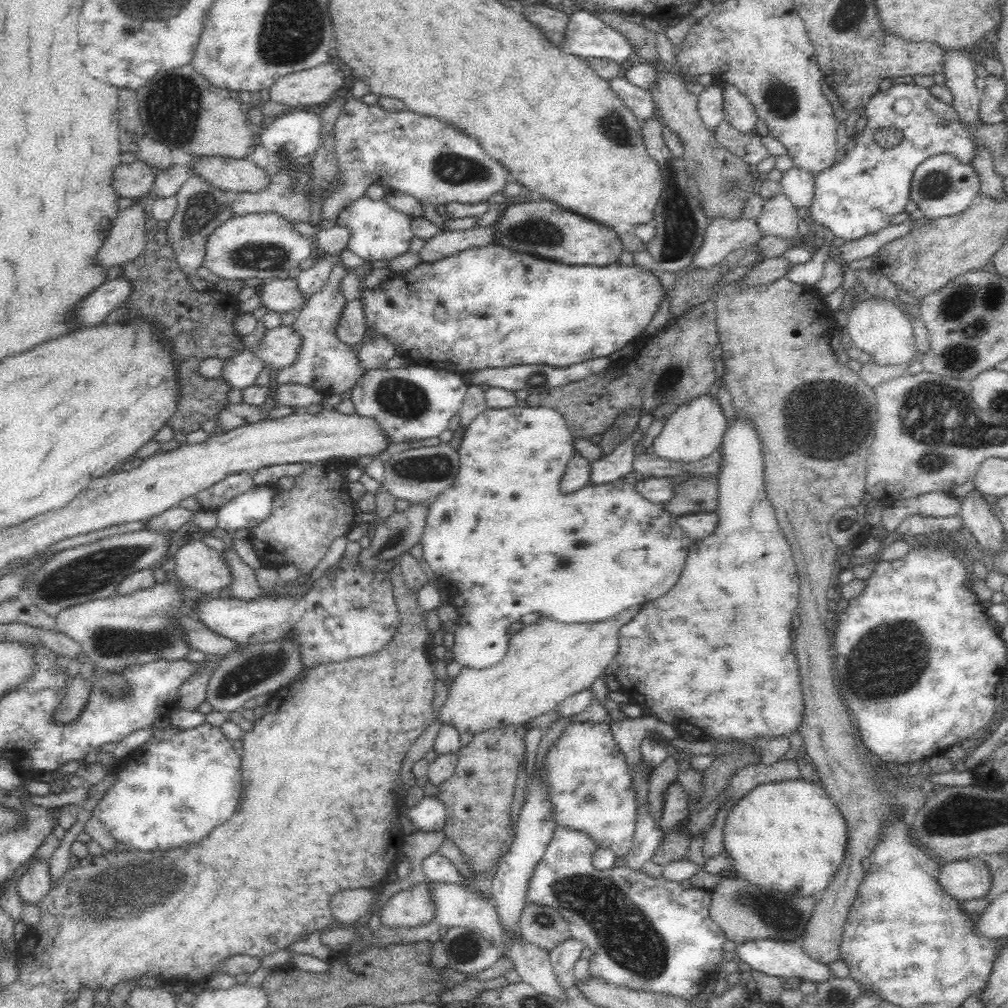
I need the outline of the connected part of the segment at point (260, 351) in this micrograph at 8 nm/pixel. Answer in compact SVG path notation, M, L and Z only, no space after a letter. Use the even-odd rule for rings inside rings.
M280 326L266 330L262 344L250 350L263 362L263 368L271 370L289 367L300 352L302 337L292 327Z

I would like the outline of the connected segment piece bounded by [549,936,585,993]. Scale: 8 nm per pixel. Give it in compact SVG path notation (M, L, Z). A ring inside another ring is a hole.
M571 936L549 951L549 959L556 973L558 985L568 993L575 992L574 964L580 958L584 947L580 941Z

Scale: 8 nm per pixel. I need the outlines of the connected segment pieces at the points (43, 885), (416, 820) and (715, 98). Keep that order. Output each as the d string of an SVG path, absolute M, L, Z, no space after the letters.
M38 859L17 881L21 903L38 905L52 888L49 860Z
M425 795L414 808L401 808L399 817L410 820L420 831L432 832L444 829L448 818L446 804L435 795Z
M716 79L697 96L697 107L704 126L712 133L724 121L723 82Z

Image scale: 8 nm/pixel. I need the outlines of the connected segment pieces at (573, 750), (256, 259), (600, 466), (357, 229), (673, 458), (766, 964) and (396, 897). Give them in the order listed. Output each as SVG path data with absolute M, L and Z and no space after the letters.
M575 721L568 724L546 754L543 782L550 795L553 816L558 826L582 831L588 838L596 841L599 848L610 848L617 857L626 856L632 846L634 831L638 824L638 804L628 761L614 740L608 721Z
M272 212L233 216L210 233L205 245L202 266L220 277L222 284L227 280L259 278L265 281L286 276L316 252L314 243L298 233L292 222Z
M637 427L624 442L620 442L614 452L591 461L590 486L597 487L599 484L614 482L628 475L633 470L633 458L636 456L640 443L644 438Z
M366 195L350 201L337 216L338 226L350 229L347 248L364 260L386 260L409 251L409 244L414 237L411 229L412 218L392 208L384 199L372 200Z
M707 394L696 396L689 402L682 404L673 416L667 419L662 431L653 440L653 453L659 458L670 462L696 462L721 446L723 432L726 430L728 419L714 399Z
M770 939L749 940L736 944L735 954L735 959L737 961L745 962L750 966L750 968L763 972L768 976L787 976L787 978L795 976L796 978L812 981L815 984L824 982L830 977L834 977L830 973L830 969L827 964L810 958L810 956L806 954L806 951L804 951L804 949L802 949L802 947L800 947L795 941L782 942L781 940Z
M425 880L404 891L387 895L378 912L384 926L414 928L430 922L435 915L435 904L430 897L430 882Z

